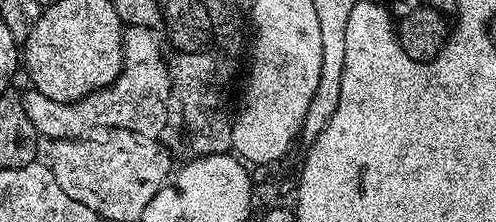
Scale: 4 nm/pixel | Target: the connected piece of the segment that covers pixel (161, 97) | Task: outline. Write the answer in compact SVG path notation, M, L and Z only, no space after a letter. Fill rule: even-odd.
M127 25L123 31L123 70L110 85L94 89L92 93L73 103L57 103L49 95L28 88L22 94L25 115L33 122L40 138L69 141L82 138L90 129L124 129L139 137L158 138L167 122L167 104L171 94L171 70L167 67L164 46L154 29Z

